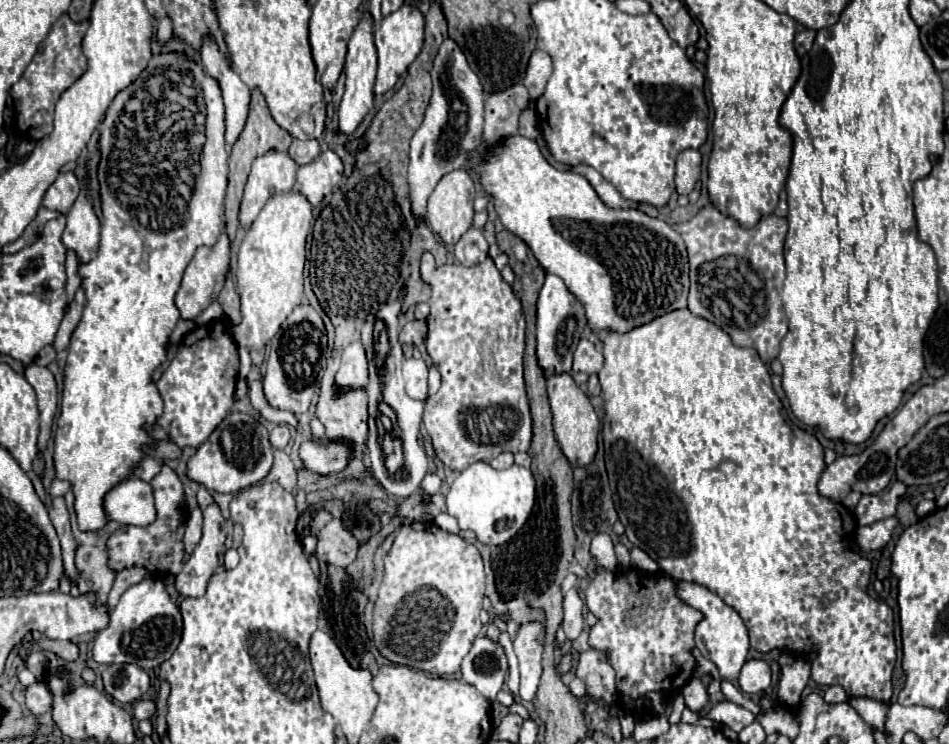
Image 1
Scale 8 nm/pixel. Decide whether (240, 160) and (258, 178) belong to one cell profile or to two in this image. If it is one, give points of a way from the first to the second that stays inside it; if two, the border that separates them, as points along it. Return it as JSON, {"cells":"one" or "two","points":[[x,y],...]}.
{"cells":"two","points":[[240,228],[239,210],[252,162],[258,156],[262,156],[262,154],[266,154],[270,150],[287,152]]}

